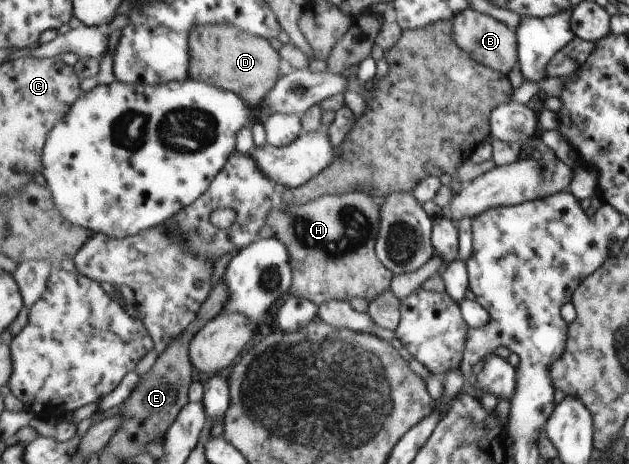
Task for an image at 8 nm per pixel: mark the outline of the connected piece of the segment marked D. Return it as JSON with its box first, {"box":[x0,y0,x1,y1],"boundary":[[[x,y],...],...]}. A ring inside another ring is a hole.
{"box":[190,24,281,107],"boundary":[[[205,24],[195,26],[190,33],[191,77],[225,88],[240,95],[251,107],[264,102],[266,95],[279,80],[281,56],[271,43],[261,36],[231,24]]]}

